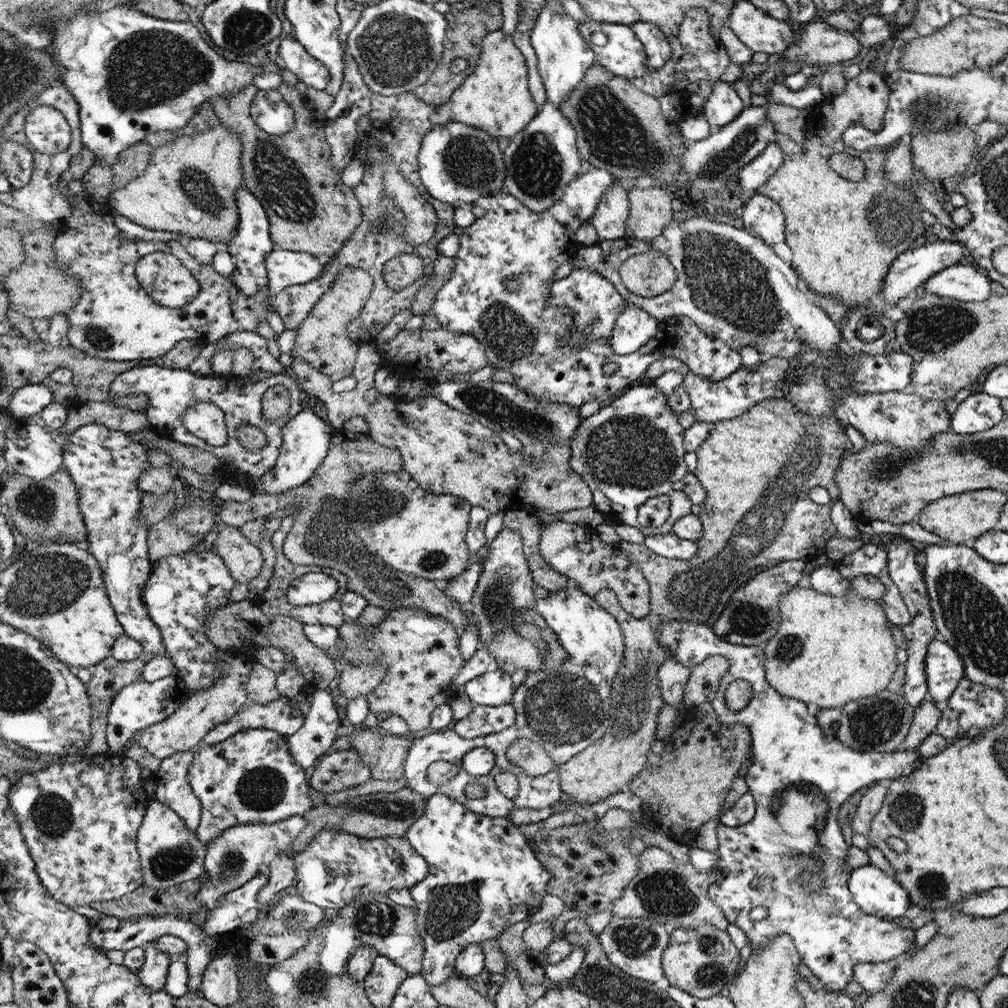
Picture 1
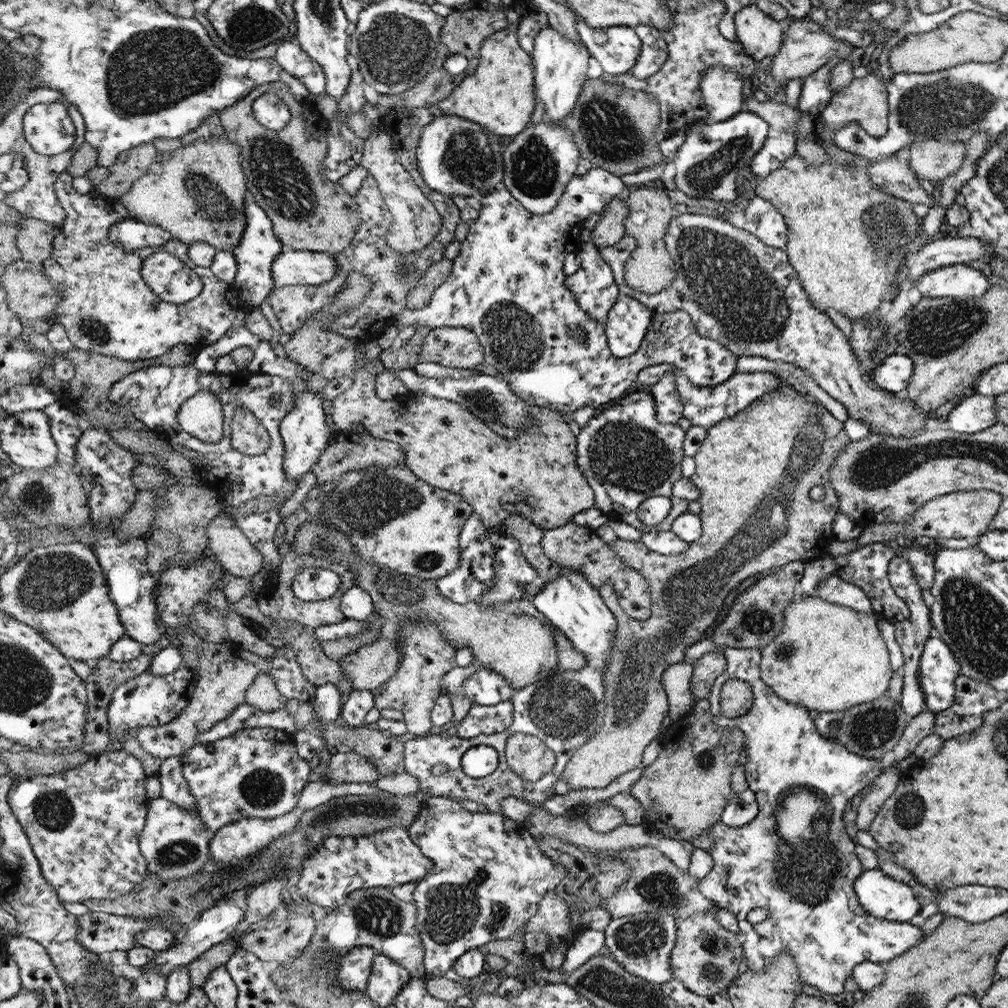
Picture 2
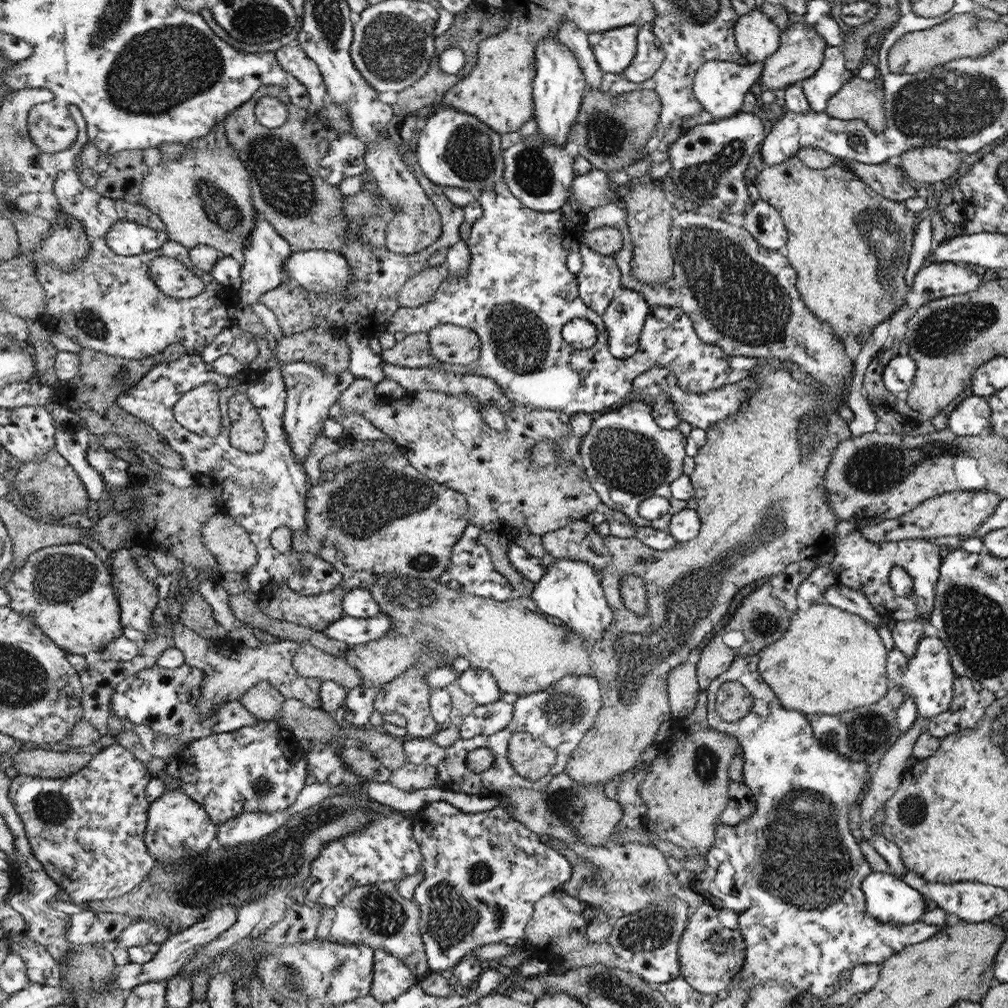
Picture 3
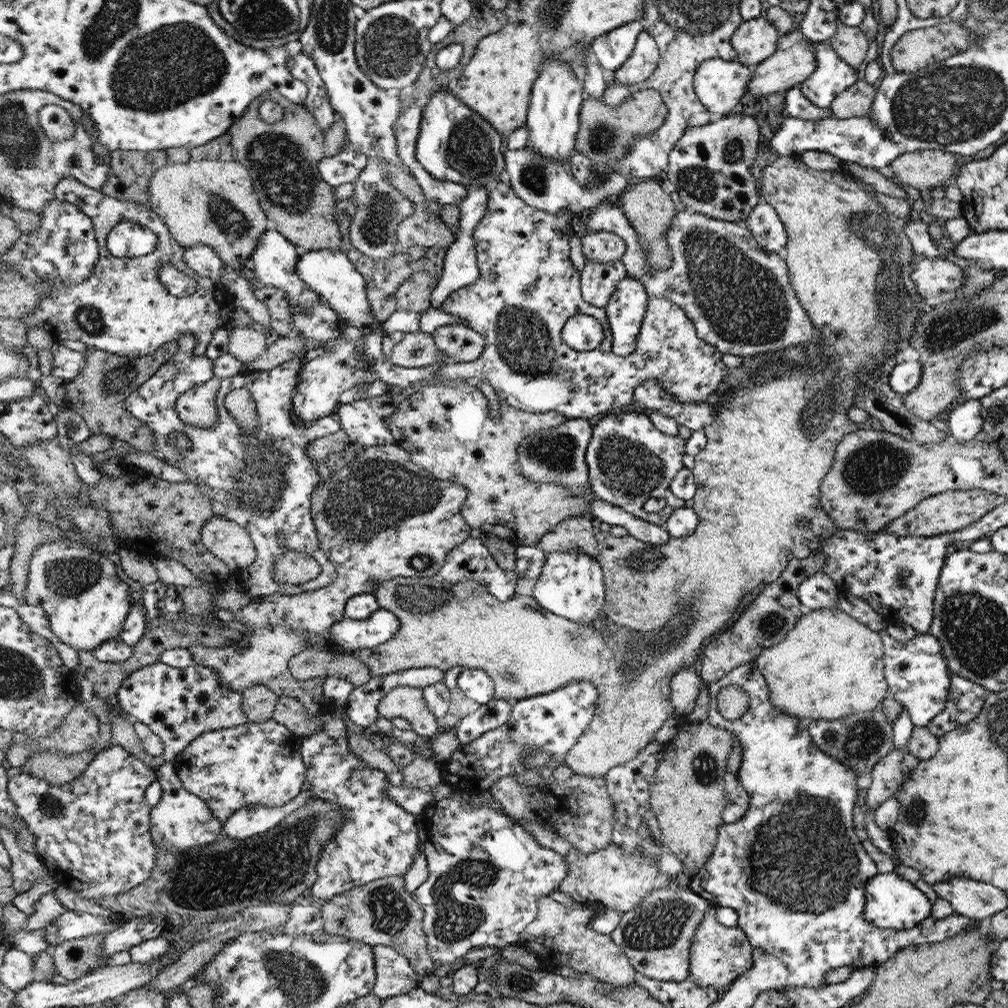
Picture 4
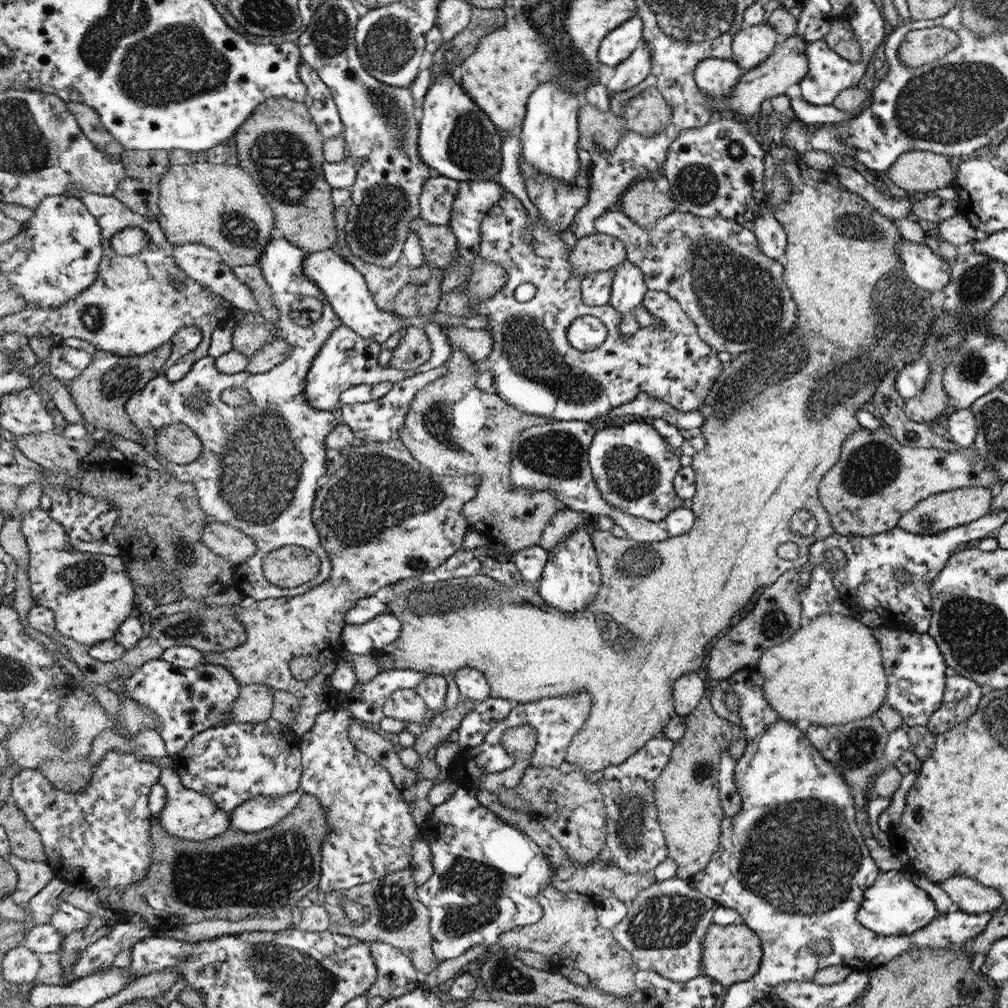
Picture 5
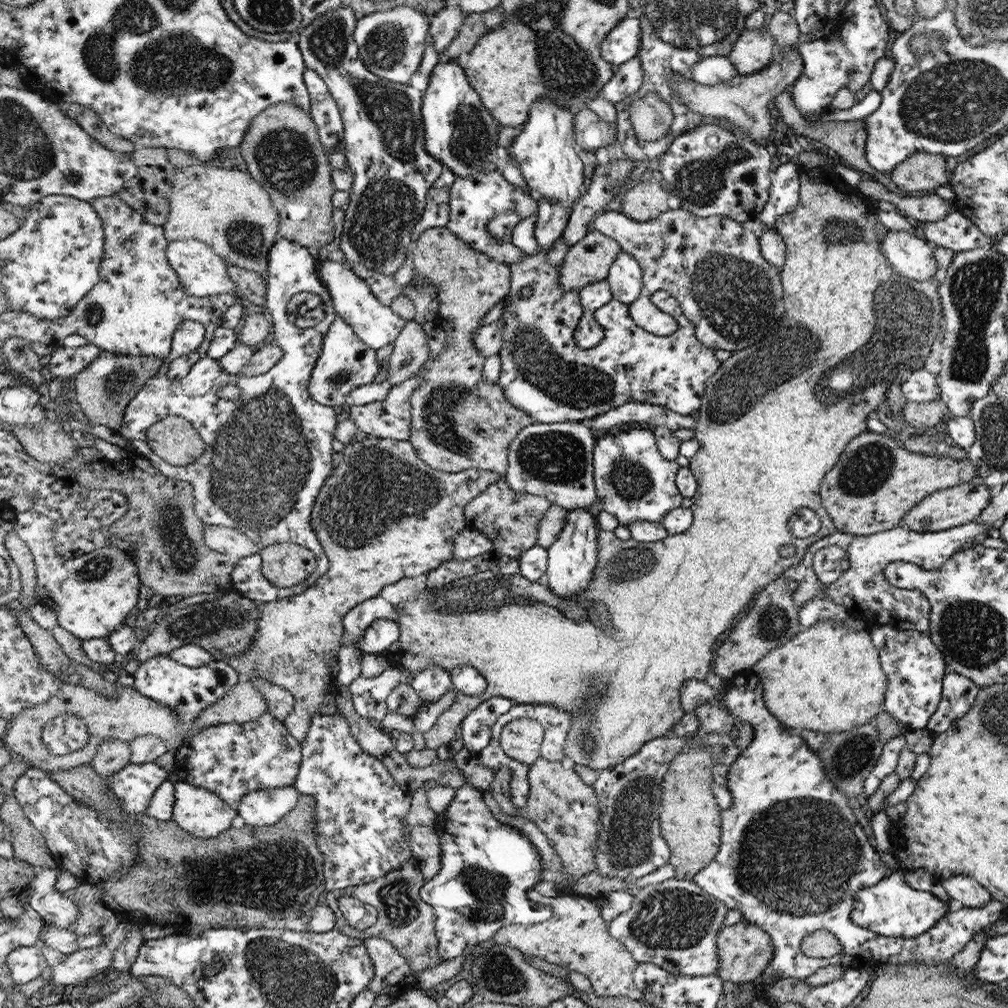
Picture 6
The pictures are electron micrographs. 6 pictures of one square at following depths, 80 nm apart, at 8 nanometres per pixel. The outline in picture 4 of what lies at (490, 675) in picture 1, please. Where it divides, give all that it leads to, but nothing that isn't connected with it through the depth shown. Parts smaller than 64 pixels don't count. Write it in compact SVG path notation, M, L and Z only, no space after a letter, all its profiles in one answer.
M464 667L458 676L458 688L462 693L480 704L491 702L495 698L495 684L487 672Z

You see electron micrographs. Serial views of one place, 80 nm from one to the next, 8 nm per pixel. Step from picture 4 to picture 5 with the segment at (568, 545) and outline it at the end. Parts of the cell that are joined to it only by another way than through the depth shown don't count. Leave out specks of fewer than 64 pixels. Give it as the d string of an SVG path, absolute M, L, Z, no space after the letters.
M566 508L557 512L543 530L539 546L547 552L564 542L577 528L592 528L591 518L578 511Z

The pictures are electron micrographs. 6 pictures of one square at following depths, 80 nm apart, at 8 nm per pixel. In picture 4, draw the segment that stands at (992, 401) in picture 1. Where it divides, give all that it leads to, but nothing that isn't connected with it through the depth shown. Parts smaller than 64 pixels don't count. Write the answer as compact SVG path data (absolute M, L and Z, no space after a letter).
M981 399L965 400L954 408L948 419L949 433L958 441L972 440L983 430L985 422Z

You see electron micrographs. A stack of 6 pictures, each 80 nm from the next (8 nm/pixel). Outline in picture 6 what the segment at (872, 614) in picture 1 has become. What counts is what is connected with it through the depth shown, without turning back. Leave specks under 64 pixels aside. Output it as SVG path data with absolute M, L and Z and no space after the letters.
M826 620L814 624L814 628L802 629L787 643L768 651L752 667L763 682L763 697L767 708L788 728L812 731L846 732L857 726L868 724L880 712L886 690L886 674L882 672L879 649L875 647L869 628L850 630L839 620Z

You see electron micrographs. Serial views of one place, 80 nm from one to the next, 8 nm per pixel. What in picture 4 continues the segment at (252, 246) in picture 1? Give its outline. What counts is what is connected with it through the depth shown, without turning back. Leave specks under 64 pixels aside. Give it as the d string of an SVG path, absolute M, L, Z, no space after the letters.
M273 228L273 230L263 232L263 235L260 235L258 248L251 254L250 262L252 262L252 272L256 282L260 282L262 286L270 286L284 291L289 296L291 305L296 305L301 310L304 303L317 303L320 305L322 299L315 292L306 288L306 285L294 270L300 252L283 233Z

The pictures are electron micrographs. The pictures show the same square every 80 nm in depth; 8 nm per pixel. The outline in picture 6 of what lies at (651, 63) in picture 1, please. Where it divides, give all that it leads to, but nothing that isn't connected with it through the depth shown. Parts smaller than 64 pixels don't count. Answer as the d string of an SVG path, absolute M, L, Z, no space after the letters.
M636 55L627 60L627 63L618 66L614 78L604 86L602 92L606 100L616 106L628 96L636 94L642 88L643 80L642 62Z

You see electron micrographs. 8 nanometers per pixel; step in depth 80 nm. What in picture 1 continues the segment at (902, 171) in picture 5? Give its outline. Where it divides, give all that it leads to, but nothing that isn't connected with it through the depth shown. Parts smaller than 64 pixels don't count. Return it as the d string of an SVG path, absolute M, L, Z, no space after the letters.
M952 128L944 132L930 132L926 138L909 138L913 166L936 182L962 176L976 153L976 138L973 128Z

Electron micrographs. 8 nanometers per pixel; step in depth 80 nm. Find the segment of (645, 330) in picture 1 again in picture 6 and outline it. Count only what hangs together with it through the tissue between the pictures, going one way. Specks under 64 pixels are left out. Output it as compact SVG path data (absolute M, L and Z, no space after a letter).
M623 249L611 264L607 279L611 285L613 299L624 304L632 304L643 289L642 267L627 252L623 252Z

